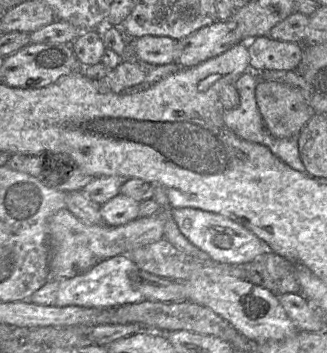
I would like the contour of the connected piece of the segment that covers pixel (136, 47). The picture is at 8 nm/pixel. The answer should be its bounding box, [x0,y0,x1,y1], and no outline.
[130,36,177,65]

